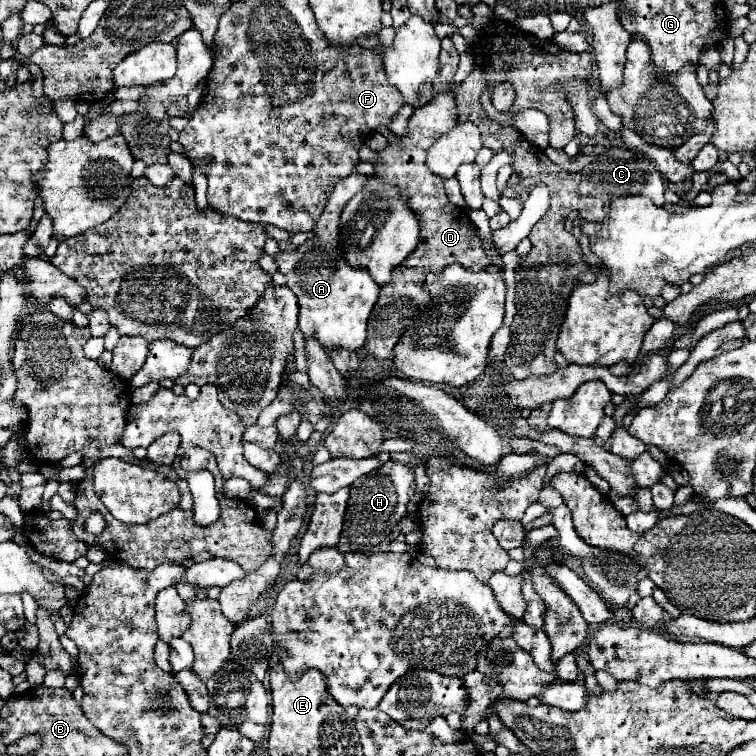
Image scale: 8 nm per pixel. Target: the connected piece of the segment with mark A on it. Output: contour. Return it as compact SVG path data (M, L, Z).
M350 175L338 181L330 195L324 213L316 225L318 239L306 241L296 253L284 251L278 255L280 273L286 275L288 287L298 297L298 327L304 337L314 337L326 349L348 349L358 351L366 343L366 323L370 311L378 299L380 287L372 281L366 269L352 269L344 261L344 251L338 245L338 221L342 207L364 187L366 175Z

